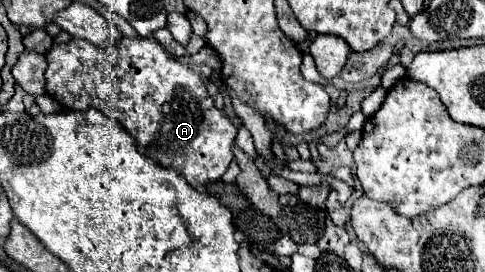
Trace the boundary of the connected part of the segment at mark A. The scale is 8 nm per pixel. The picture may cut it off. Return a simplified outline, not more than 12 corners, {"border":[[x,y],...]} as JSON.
{"border":[[155,38],[47,56],[47,94],[117,120],[193,188],[237,126]]}

